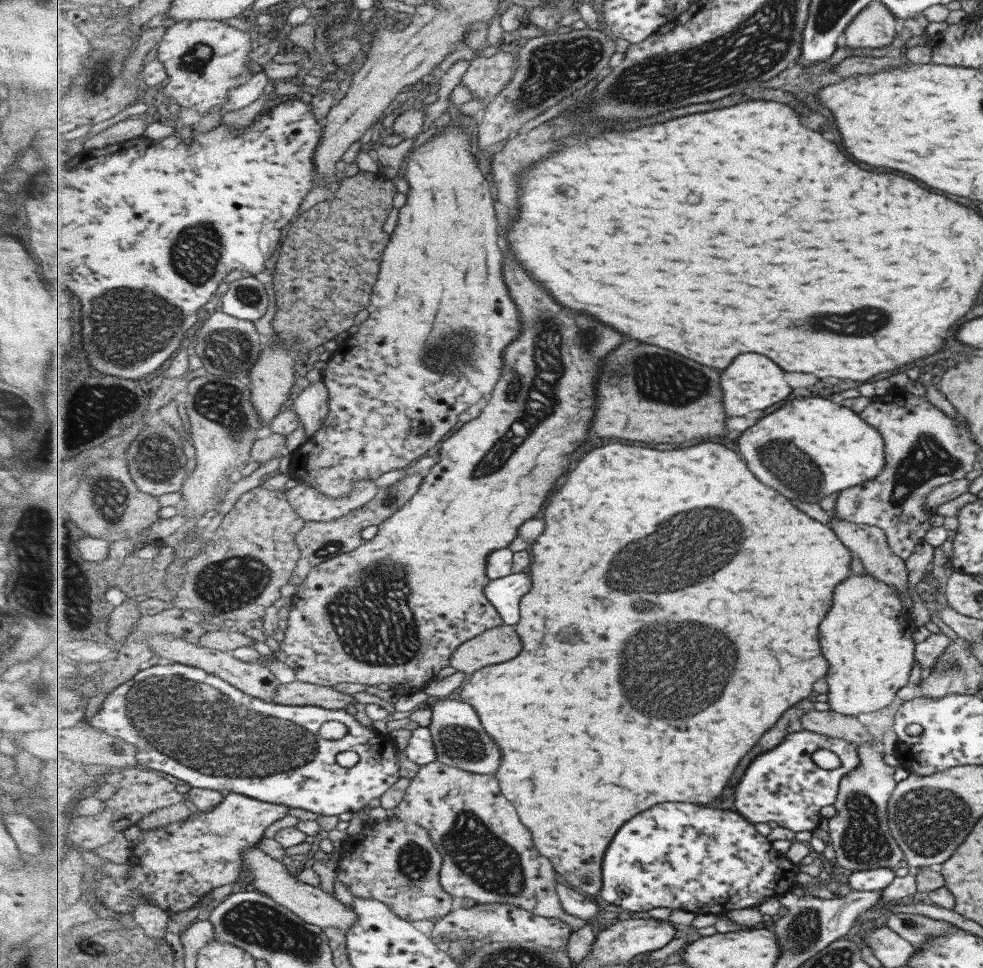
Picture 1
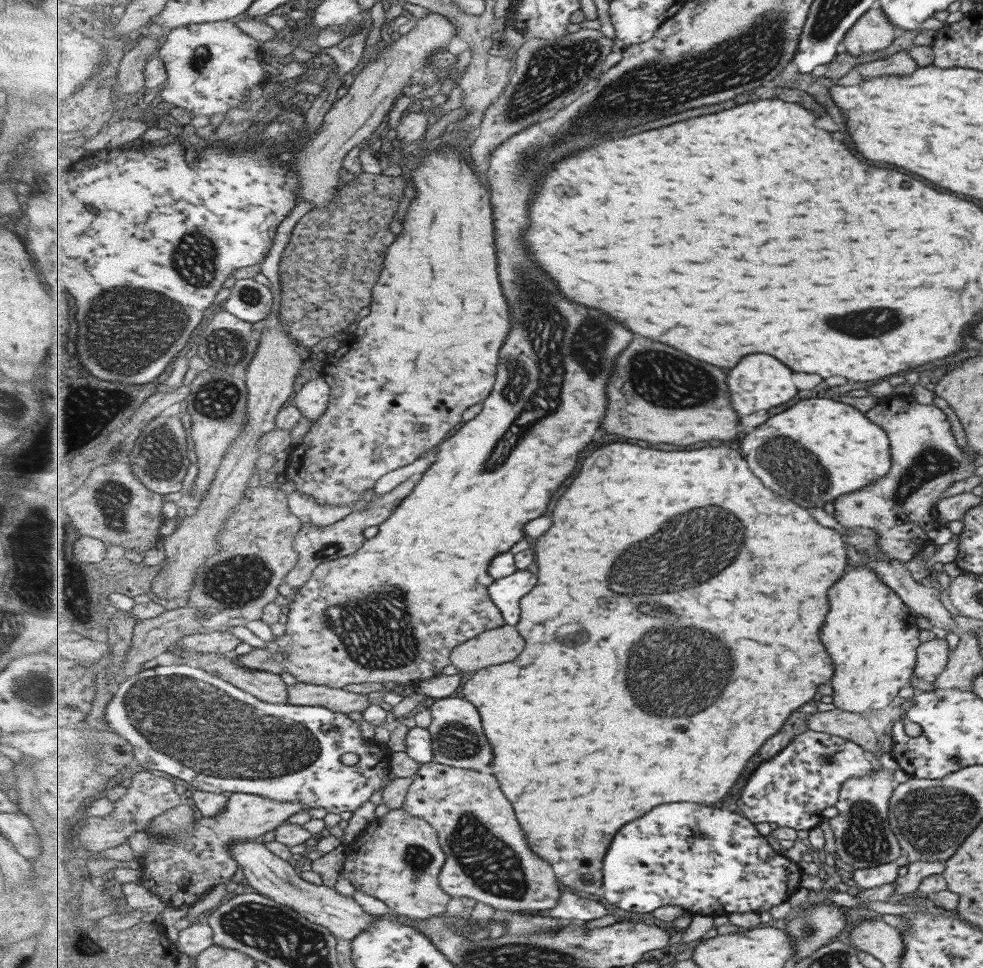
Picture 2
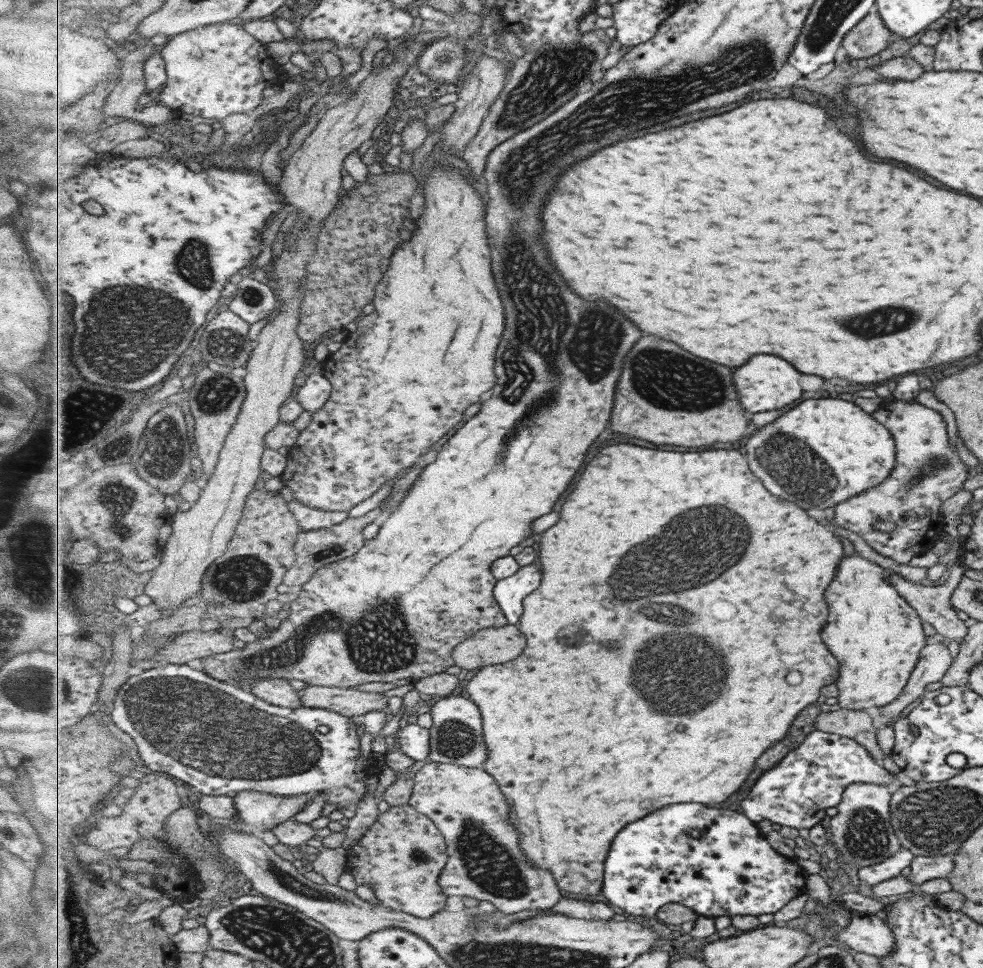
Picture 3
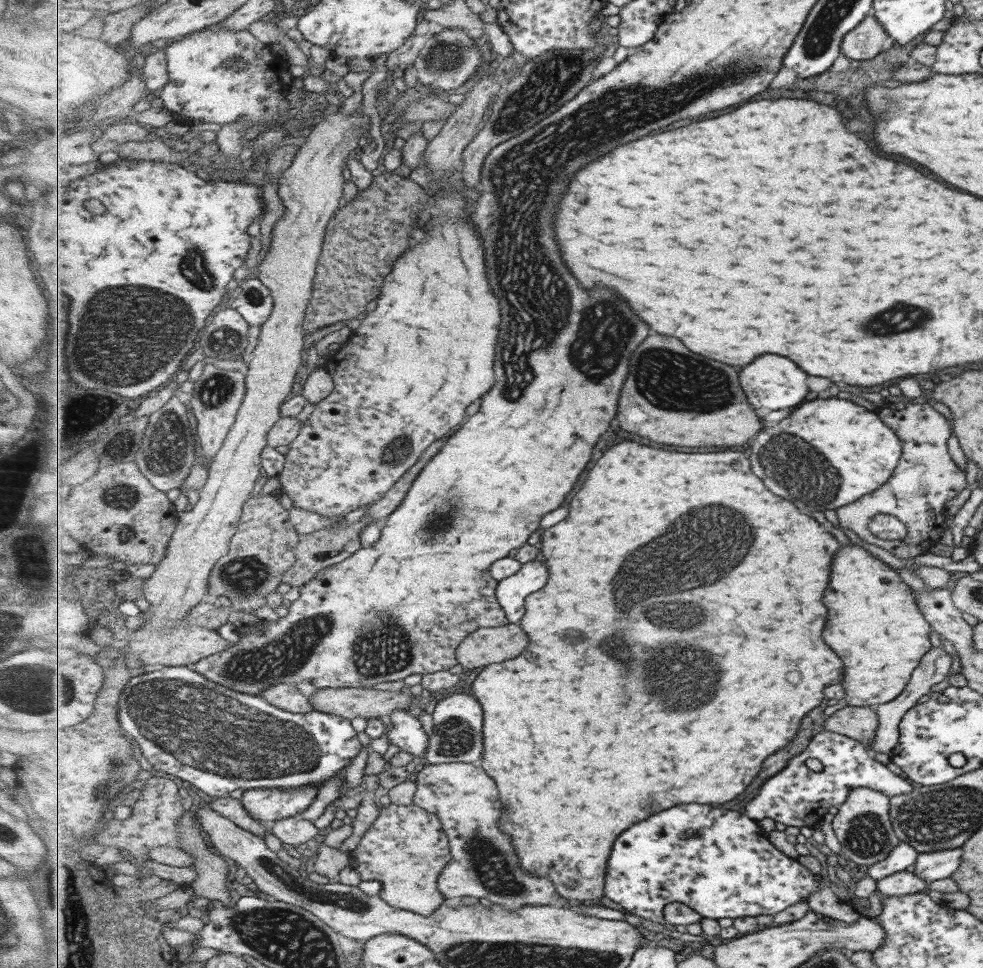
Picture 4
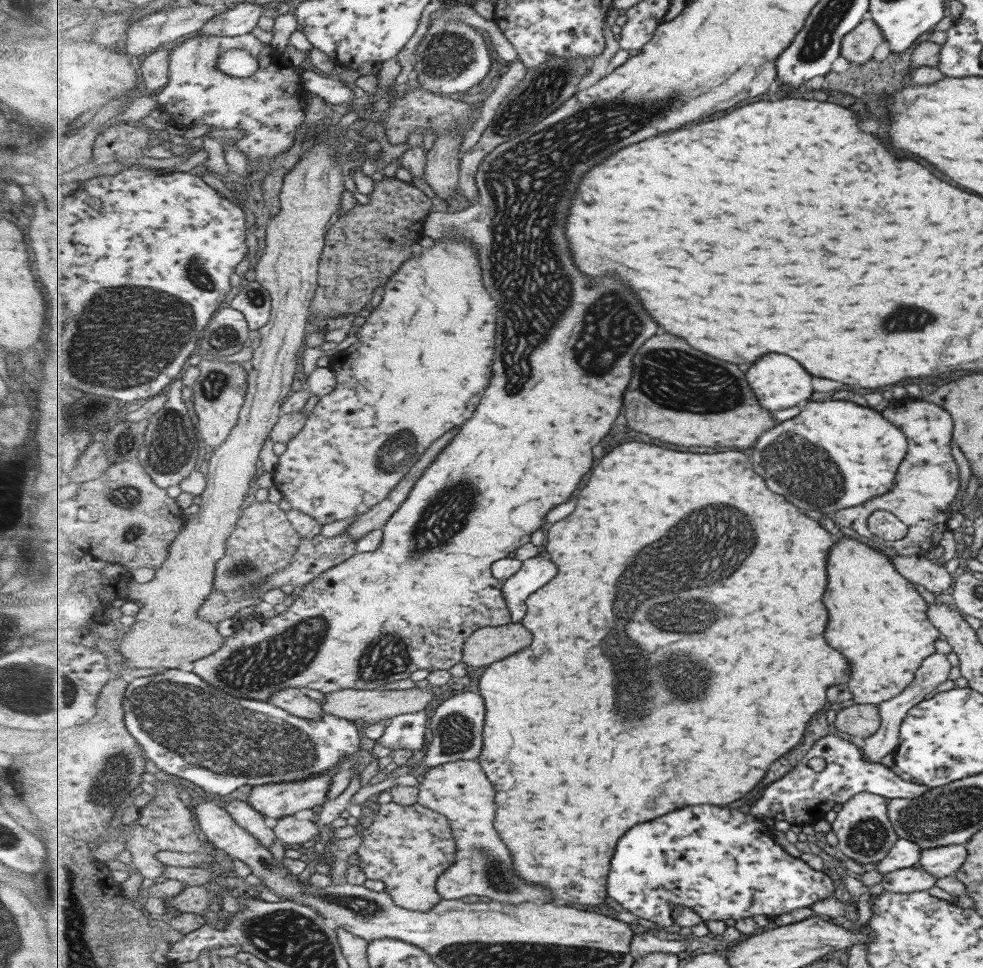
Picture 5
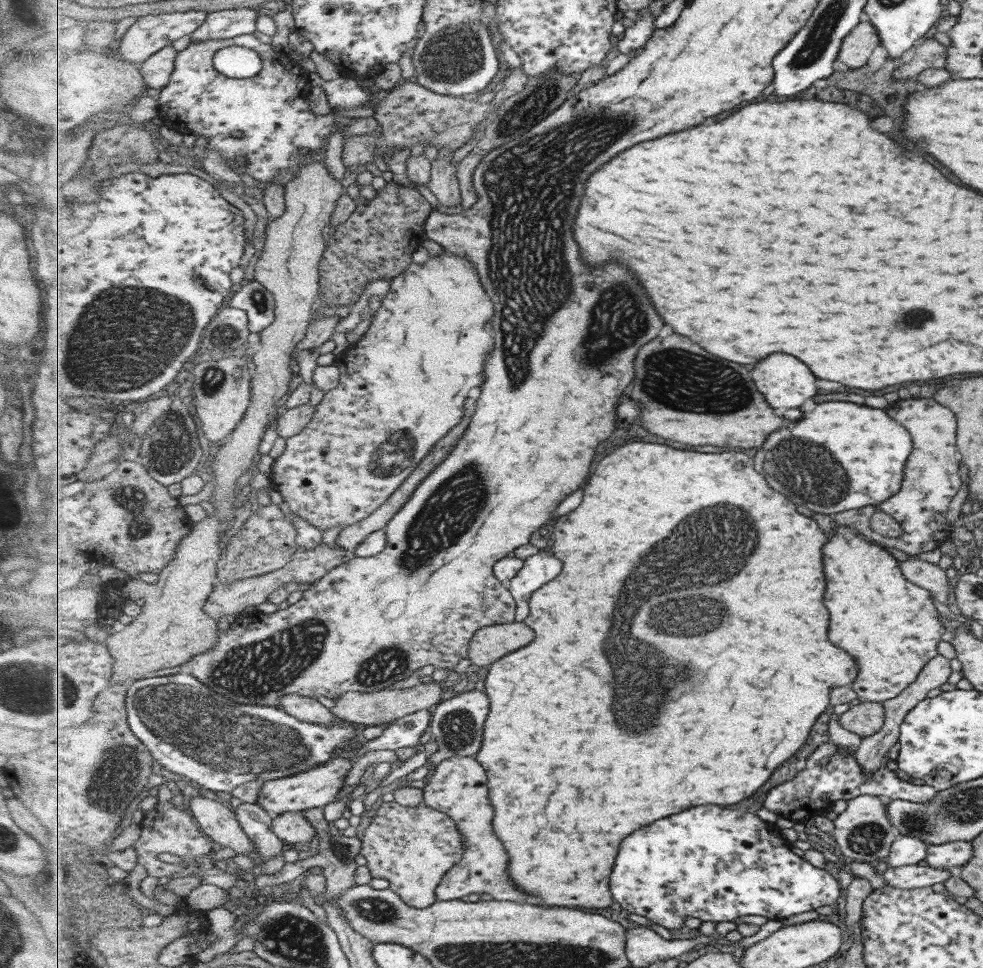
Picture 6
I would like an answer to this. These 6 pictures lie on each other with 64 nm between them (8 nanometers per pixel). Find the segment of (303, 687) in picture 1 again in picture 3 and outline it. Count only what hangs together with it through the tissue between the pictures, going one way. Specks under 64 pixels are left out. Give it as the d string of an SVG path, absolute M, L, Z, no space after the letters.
M307 685L299 691L303 706L327 708L343 716L363 716L369 712L388 711L389 697L380 692L363 692L347 687Z

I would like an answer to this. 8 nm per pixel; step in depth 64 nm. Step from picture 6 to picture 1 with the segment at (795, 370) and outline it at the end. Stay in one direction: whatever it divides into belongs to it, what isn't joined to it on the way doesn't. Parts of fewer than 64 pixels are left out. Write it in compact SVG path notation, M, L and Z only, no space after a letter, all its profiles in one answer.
M747 354L747 356L739 356L739 360L723 372L723 390L727 396L727 408L725 411L735 416L745 416L749 412L755 410L765 410L771 408L773 404L779 404L783 400L787 400L793 394L793 386L787 382L787 372L773 362L769 356L761 356L761 354Z

